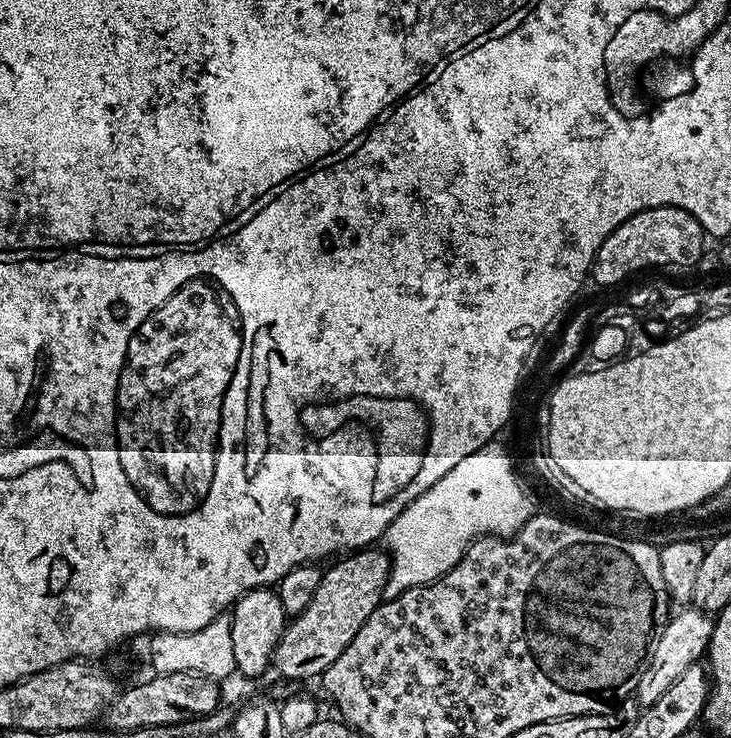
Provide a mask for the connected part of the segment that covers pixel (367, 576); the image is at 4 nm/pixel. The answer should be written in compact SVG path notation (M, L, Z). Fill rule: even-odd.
M372 546L356 550L340 558L344 560L337 559L333 568L325 567L322 582L318 582L318 590L314 598L310 598L306 610L285 623L280 643L272 656L272 664L286 679L323 677L338 654L342 654L342 650L350 646L354 634L362 630L366 618L370 618L370 614L374 614L374 610L385 599L384 587L388 585L390 560L383 551L380 553L376 550Z

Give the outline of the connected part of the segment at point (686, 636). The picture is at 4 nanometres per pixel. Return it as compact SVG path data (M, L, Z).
M689 608L676 615L664 625L659 640L652 648L645 668L640 672L634 691L639 705L648 707L666 692L691 664L697 663L707 651L708 642L713 634L713 619L698 608Z

